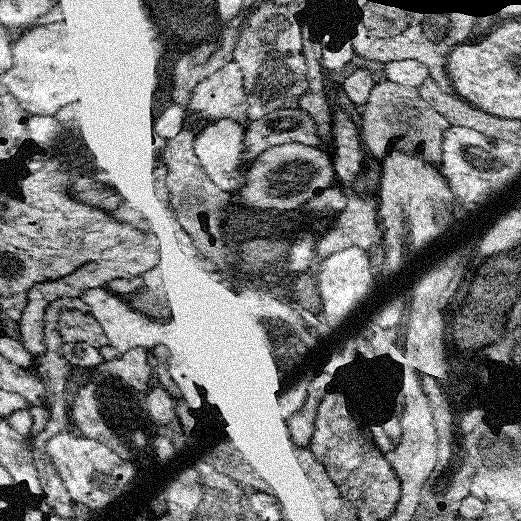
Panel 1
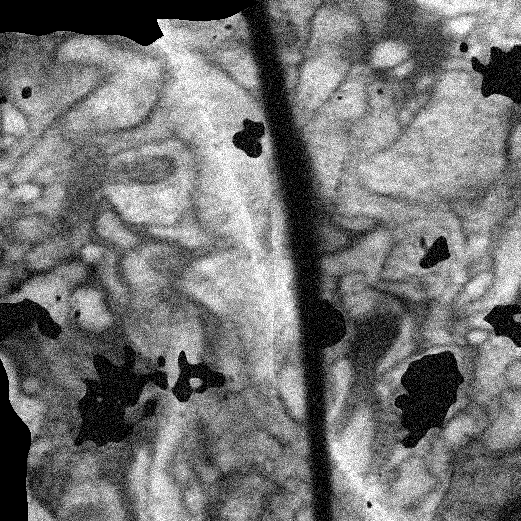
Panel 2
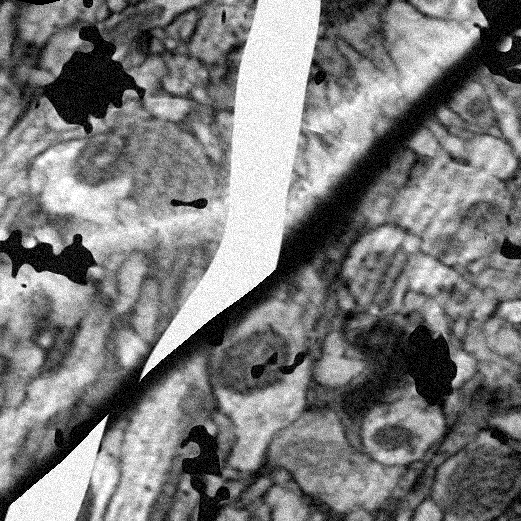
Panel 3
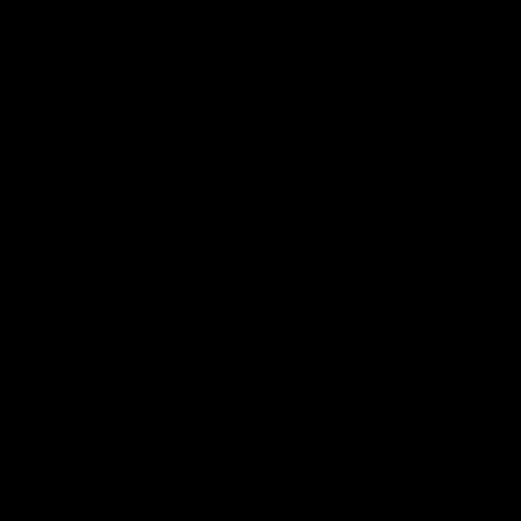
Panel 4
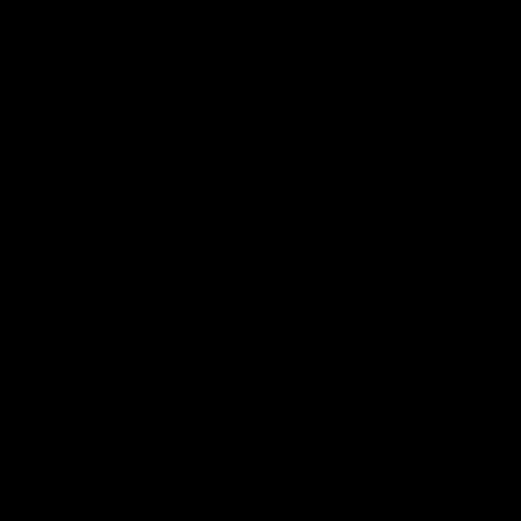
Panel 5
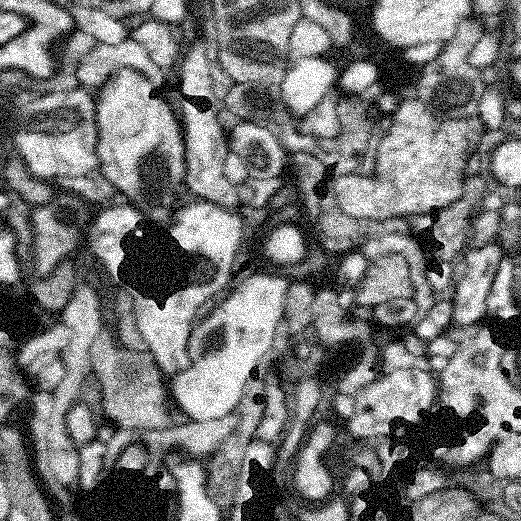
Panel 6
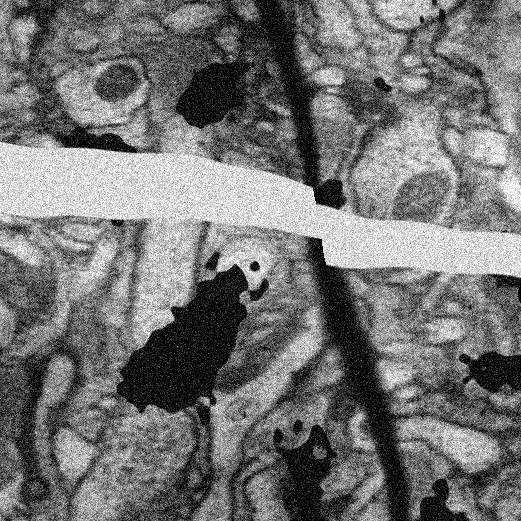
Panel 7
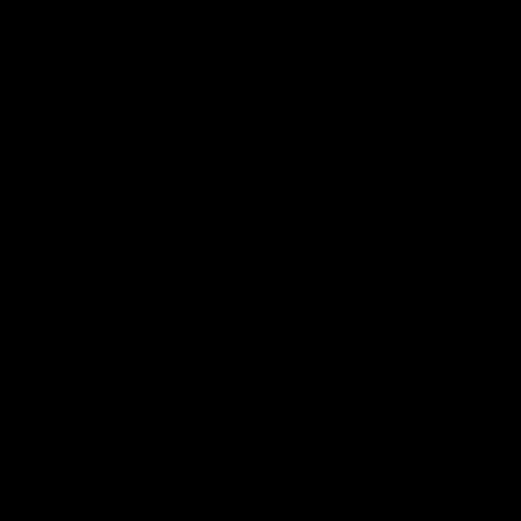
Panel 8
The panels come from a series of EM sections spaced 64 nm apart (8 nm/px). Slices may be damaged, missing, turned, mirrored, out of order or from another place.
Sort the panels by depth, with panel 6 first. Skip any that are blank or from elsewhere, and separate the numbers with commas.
6, 2, 1, 7, 3

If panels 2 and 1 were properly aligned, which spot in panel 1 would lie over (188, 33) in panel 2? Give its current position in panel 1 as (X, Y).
(396, 41)

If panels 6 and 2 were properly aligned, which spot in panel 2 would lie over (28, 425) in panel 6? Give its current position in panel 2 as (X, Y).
(128, 475)

